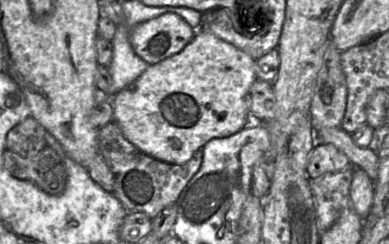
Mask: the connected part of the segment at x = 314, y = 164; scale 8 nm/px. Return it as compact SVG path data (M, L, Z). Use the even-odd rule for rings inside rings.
M316 141L309 156L306 175L309 179L317 178L327 173L340 172L350 164L348 156L336 146Z

